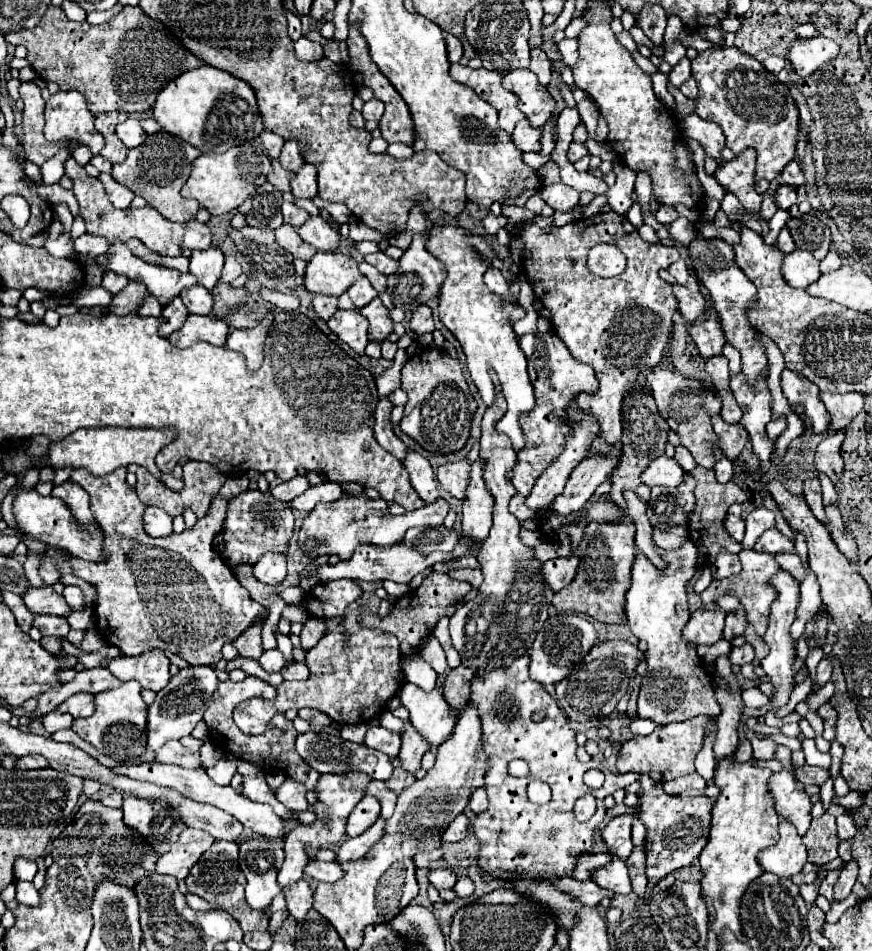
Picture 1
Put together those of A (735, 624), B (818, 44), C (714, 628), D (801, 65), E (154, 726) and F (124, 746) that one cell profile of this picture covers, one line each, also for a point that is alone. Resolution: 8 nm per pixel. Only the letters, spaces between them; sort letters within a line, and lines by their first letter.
A
B D
C
E
F

